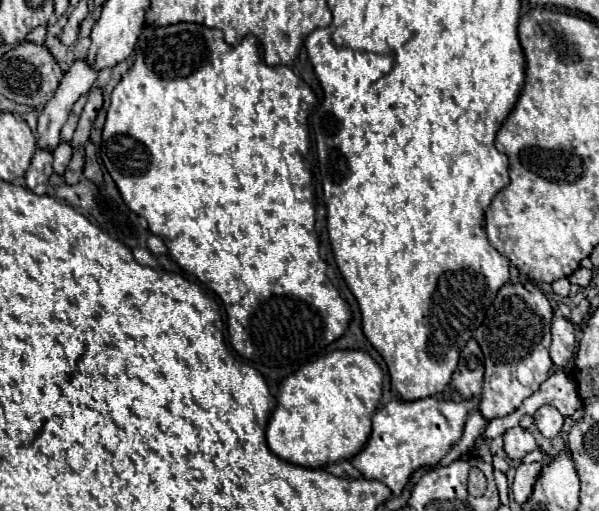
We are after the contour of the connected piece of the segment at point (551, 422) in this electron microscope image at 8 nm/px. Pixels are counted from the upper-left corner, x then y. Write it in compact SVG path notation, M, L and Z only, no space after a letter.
M546 404L546 406L540 406L540 408L536 410L534 422L536 422L536 426L538 426L538 430L540 430L542 436L554 438L554 436L562 430L564 418L560 416L560 412L558 412L556 408L552 408L552 406Z

